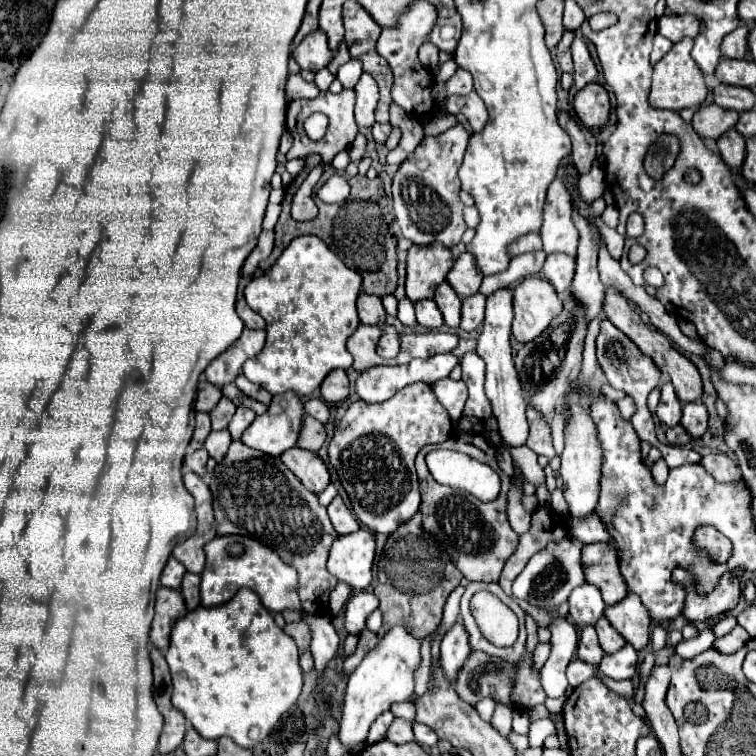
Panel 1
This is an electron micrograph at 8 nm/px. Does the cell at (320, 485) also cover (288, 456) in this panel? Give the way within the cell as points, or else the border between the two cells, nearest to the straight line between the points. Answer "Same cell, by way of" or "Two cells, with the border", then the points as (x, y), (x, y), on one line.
Same cell, by way of (298, 469)

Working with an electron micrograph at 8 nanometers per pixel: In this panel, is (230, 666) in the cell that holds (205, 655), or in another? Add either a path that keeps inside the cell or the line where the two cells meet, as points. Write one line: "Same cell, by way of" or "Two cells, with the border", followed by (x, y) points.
Same cell, by way of (216, 663)

